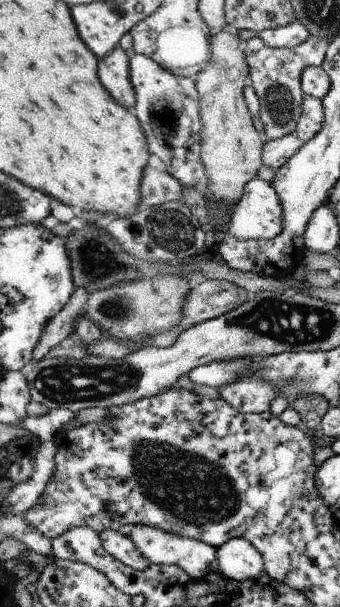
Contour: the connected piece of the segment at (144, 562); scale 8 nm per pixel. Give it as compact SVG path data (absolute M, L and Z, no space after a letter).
M109 529L101 533L101 540L105 544L105 548L108 548L115 558L125 562L127 566L137 570L145 570L149 566L149 560L139 550L139 546L133 542L131 535Z

